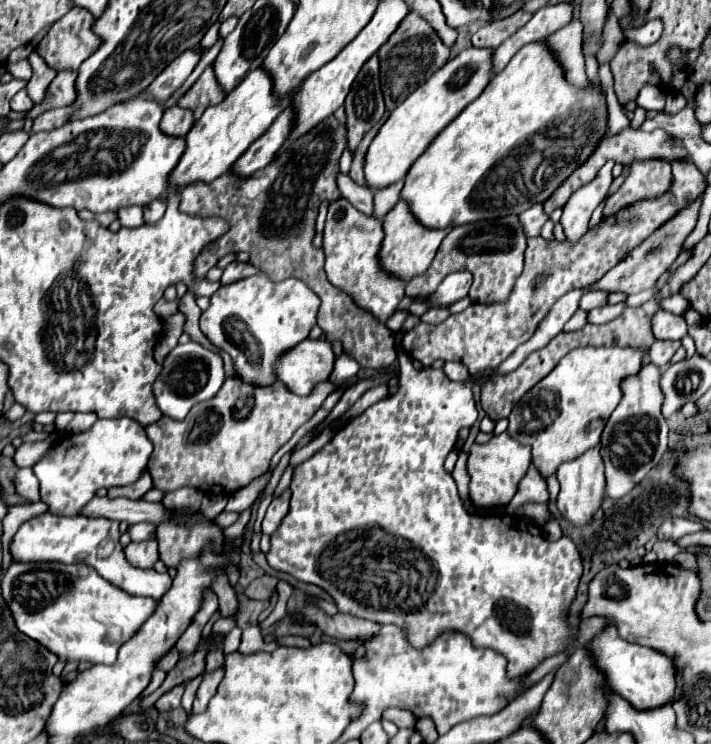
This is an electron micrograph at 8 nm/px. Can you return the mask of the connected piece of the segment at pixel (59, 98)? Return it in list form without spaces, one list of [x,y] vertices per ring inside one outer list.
[[[59,72],[57,78],[53,80],[53,84],[49,86],[49,96],[45,98],[45,104],[39,104],[33,110],[29,110],[26,117],[34,120],[41,112],[45,112],[49,108],[71,106],[77,100],[75,80],[77,80],[77,72]]]

